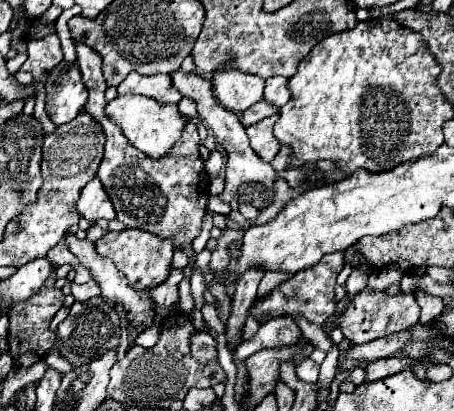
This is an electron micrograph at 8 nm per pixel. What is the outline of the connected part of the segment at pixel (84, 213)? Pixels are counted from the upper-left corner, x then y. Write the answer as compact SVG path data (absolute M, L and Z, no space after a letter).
M98 178L90 180L80 194L80 200L76 202L76 210L80 212L82 218L86 220L112 220L116 218L116 212L112 208L112 202L108 198L108 194L102 188L102 182L98 182Z

